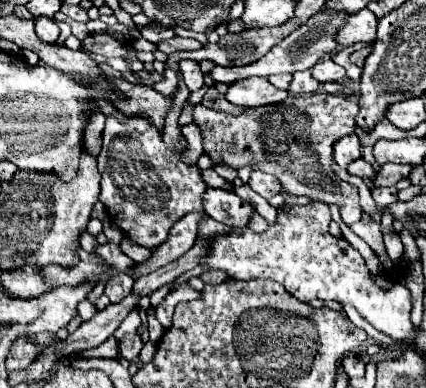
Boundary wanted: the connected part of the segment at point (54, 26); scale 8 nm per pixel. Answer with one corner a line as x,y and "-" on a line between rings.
36,17
34,27
36,27
36,35
46,43
54,43
60,35
58,23
52,17

